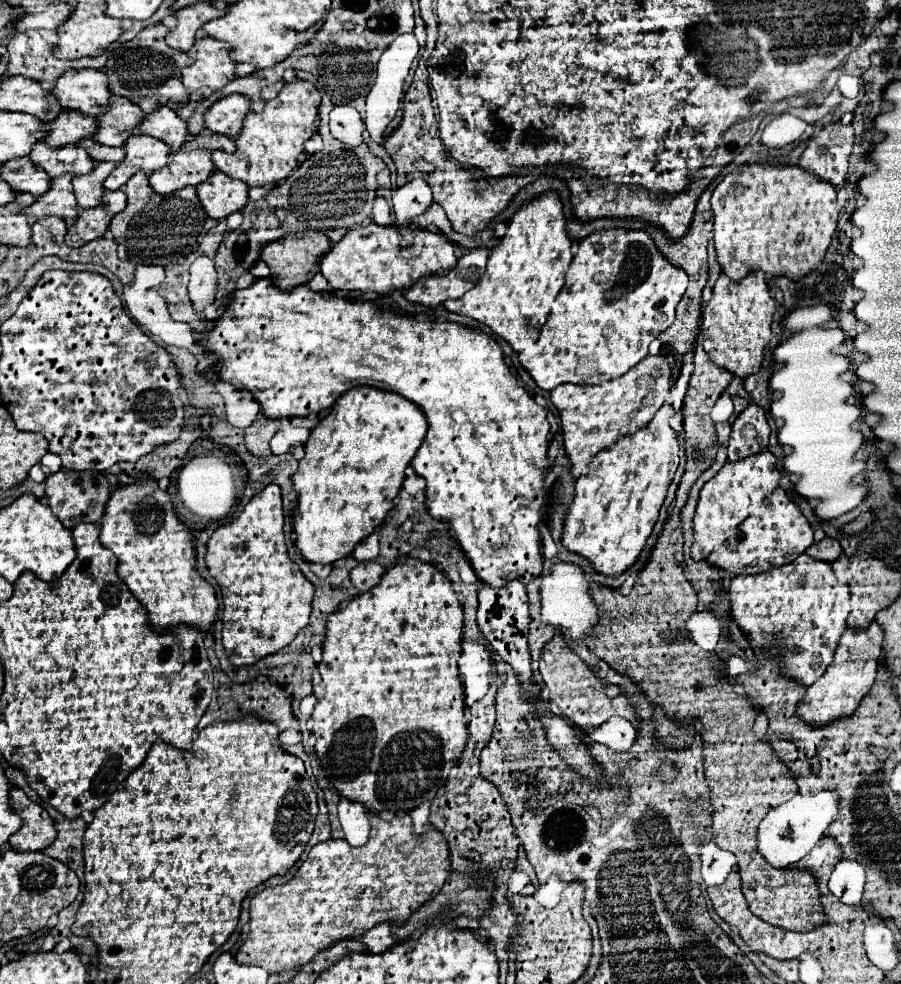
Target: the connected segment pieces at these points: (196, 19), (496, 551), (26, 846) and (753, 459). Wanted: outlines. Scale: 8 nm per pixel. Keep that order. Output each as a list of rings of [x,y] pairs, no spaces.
[[[195,3],[189,7],[181,7],[175,13],[177,25],[169,31],[167,45],[179,51],[189,51],[195,41],[195,33],[203,27],[203,23],[221,17],[223,13],[225,11],[215,9],[211,3]]]
[[[255,279],[247,289],[237,289],[231,293],[229,297],[229,305],[223,311],[223,315],[215,321],[213,329],[203,331],[201,339],[199,339],[199,347],[217,357],[215,369],[217,369],[217,377],[221,381],[231,383],[237,389],[249,391],[253,395],[253,399],[261,405],[263,415],[271,417],[271,419],[281,419],[281,417],[305,417],[309,413],[319,413],[321,409],[329,409],[335,399],[339,395],[343,395],[343,391],[357,387],[357,385],[371,385],[375,389],[385,389],[385,391],[395,391],[399,395],[403,395],[405,399],[413,401],[417,407],[421,407],[421,411],[425,413],[427,421],[429,421],[429,431],[425,435],[425,441],[421,443],[421,447],[417,449],[411,467],[417,471],[417,475],[421,475],[427,481],[427,509],[431,513],[431,517],[439,519],[439,521],[447,521],[447,525],[453,529],[455,539],[461,547],[461,551],[465,553],[465,557],[469,559],[475,575],[487,583],[489,587],[503,587],[505,583],[517,579],[523,585],[527,585],[531,579],[535,579],[537,575],[541,575],[543,569],[543,553],[541,553],[541,531],[539,531],[539,523],[545,521],[547,517],[547,509],[551,503],[551,495],[549,489],[545,489],[545,477],[549,473],[549,457],[547,457],[547,447],[549,447],[549,423],[547,423],[547,413],[545,409],[519,385],[517,377],[513,375],[513,371],[507,367],[507,363],[503,361],[503,351],[499,347],[497,341],[493,341],[487,333],[459,325],[459,323],[441,323],[441,321],[419,321],[413,315],[403,315],[397,313],[393,309],[379,309],[375,303],[371,301],[349,301],[349,299],[341,299],[333,293],[329,293],[327,297],[323,293],[311,291],[303,285],[293,287],[291,291],[283,291],[277,285],[271,283],[271,279]]]
[[[13,787],[9,793],[11,807],[23,817],[23,827],[11,835],[9,843],[17,851],[43,851],[55,841],[55,827],[51,815],[39,805],[33,803],[19,787]]]
[[[761,451],[759,455],[749,455],[747,459],[741,461],[727,461],[719,473],[709,479],[701,493],[699,493],[699,501],[697,501],[697,509],[693,515],[693,545],[691,545],[691,557],[695,561],[707,559],[711,551],[719,549],[729,533],[733,529],[737,529],[737,525],[741,525],[753,511],[753,507],[761,501],[765,501],[765,497],[779,485],[779,471],[775,467],[777,457],[771,451]]]

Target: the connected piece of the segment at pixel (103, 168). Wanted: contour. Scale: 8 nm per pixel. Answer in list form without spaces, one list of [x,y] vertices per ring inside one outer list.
[[[97,163],[95,169],[87,175],[75,175],[73,177],[73,189],[79,205],[83,209],[97,207],[101,203],[103,195],[103,181],[109,177],[109,173],[115,169],[113,163]]]

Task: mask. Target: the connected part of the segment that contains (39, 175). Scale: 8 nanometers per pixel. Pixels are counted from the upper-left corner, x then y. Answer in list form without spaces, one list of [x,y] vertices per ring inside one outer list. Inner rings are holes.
[[[29,157],[11,159],[1,167],[1,179],[11,185],[13,191],[25,191],[35,197],[43,195],[49,189],[49,175],[35,165]]]

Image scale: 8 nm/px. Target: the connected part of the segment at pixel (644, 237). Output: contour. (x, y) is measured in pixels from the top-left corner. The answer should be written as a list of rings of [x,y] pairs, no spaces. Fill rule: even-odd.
[[[601,229],[601,231],[595,231],[579,241],[577,253],[575,253],[571,267],[567,271],[567,277],[565,277],[565,285],[561,287],[559,293],[553,295],[553,299],[549,303],[551,313],[549,313],[545,325],[541,327],[539,339],[531,347],[527,347],[523,353],[519,353],[519,361],[529,371],[529,375],[535,379],[535,383],[545,391],[551,391],[561,383],[589,383],[591,385],[591,383],[603,383],[603,381],[621,377],[623,373],[627,373],[633,365],[637,365],[647,355],[649,343],[673,323],[675,307],[677,307],[681,295],[685,293],[685,289],[687,289],[687,273],[681,267],[675,267],[669,259],[663,259],[663,253],[655,247],[655,241],[651,241],[651,235],[647,231],[641,231],[641,229]]]

